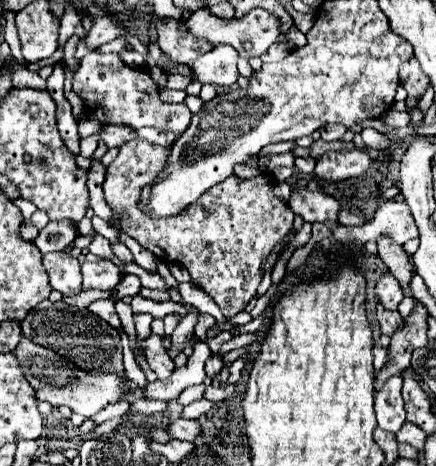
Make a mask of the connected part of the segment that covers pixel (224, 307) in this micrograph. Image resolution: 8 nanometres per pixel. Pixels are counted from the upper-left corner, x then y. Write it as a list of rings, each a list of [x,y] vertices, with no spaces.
[[[136,138],[120,146],[120,154],[108,166],[104,198],[120,218],[120,228],[142,248],[162,262],[184,264],[192,282],[214,298],[226,318],[242,312],[254,298],[264,274],[264,264],[272,248],[288,234],[294,222],[290,206],[274,196],[274,178],[268,172],[242,180],[236,174],[212,186],[196,204],[180,214],[162,219],[150,218],[138,210],[140,190],[154,182],[166,168],[170,146],[156,146]]]

